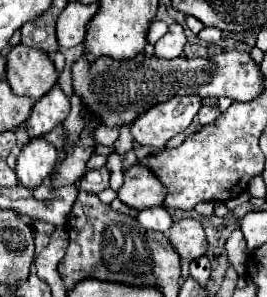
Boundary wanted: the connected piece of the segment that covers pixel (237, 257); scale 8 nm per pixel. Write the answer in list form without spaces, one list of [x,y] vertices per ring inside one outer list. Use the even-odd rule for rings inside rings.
[[[233,229],[231,231],[225,249],[227,249],[229,261],[237,269],[237,273],[245,273],[245,267],[247,267],[247,251],[245,251],[245,237],[243,237],[241,229]]]

